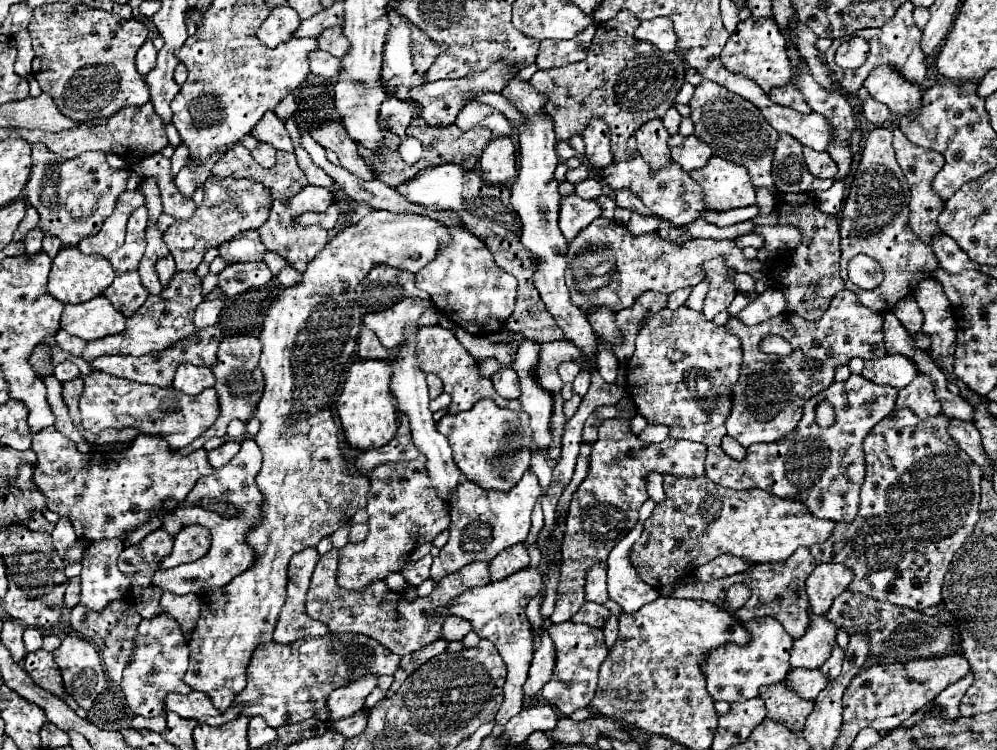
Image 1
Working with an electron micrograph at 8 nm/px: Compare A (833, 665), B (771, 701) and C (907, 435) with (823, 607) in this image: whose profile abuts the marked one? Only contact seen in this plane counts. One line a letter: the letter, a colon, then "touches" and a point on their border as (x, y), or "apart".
A: apart
B: apart
C: touches (844, 565)

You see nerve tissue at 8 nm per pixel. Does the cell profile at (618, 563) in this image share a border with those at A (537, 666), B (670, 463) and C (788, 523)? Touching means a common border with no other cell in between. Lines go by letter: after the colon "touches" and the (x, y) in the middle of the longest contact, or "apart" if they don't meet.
A: apart
B: touches (620, 540)
C: touches (632, 564)

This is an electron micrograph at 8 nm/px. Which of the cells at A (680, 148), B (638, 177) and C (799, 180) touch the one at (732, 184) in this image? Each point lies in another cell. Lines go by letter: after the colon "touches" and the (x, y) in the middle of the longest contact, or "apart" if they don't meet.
A: touches (702, 166)
B: touches (701, 190)
C: apart

